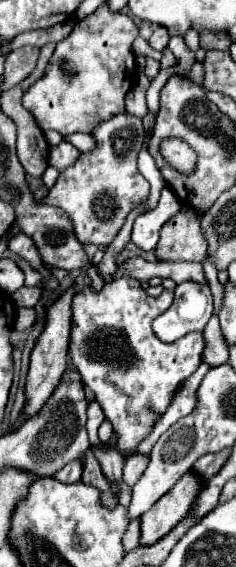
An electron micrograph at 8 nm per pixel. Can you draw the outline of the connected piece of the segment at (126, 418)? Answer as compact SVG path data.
M126 275L112 283L106 283L100 291L94 291L92 285L86 285L72 299L72 333L68 355L74 369L82 375L84 385L88 385L96 395L96 401L104 409L104 415L112 421L114 433L118 437L116 449L124 457L138 455L140 441L152 433L156 421L166 413L172 399L176 397L180 385L202 363L204 351L202 333L188 333L172 343L162 343L152 331L152 321L164 313L164 307L172 305L172 297L174 291L164 291L160 297L150 297L140 287L140 281Z

